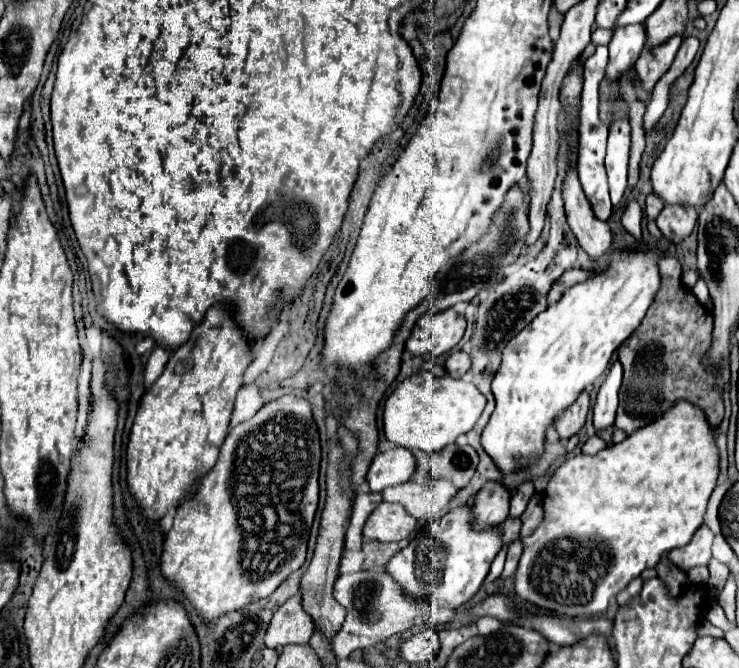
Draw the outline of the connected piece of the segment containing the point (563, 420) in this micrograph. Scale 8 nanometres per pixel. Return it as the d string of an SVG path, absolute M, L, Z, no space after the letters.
M582 392L580 398L576 400L576 404L572 404L556 422L556 432L562 440L572 438L574 434L578 434L582 430L582 426L586 424L586 416L590 412L590 396L588 392Z

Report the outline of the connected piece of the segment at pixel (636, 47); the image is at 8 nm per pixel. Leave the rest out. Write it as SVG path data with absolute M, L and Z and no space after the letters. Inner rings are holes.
M642 24L616 28L608 48L610 48L610 58L608 58L604 80L618 82L622 74L626 74L628 70L634 68L638 56L644 50L644 28L642 28Z

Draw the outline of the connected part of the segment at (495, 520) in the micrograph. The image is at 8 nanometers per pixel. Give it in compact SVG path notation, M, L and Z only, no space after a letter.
M486 484L472 504L472 524L480 530L502 524L508 516L508 502L510 494L502 484Z

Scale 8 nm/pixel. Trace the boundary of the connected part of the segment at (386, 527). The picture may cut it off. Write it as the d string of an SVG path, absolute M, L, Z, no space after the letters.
M382 500L378 508L372 510L364 524L364 536L380 542L396 542L410 538L416 532L416 518L404 512L404 506Z

